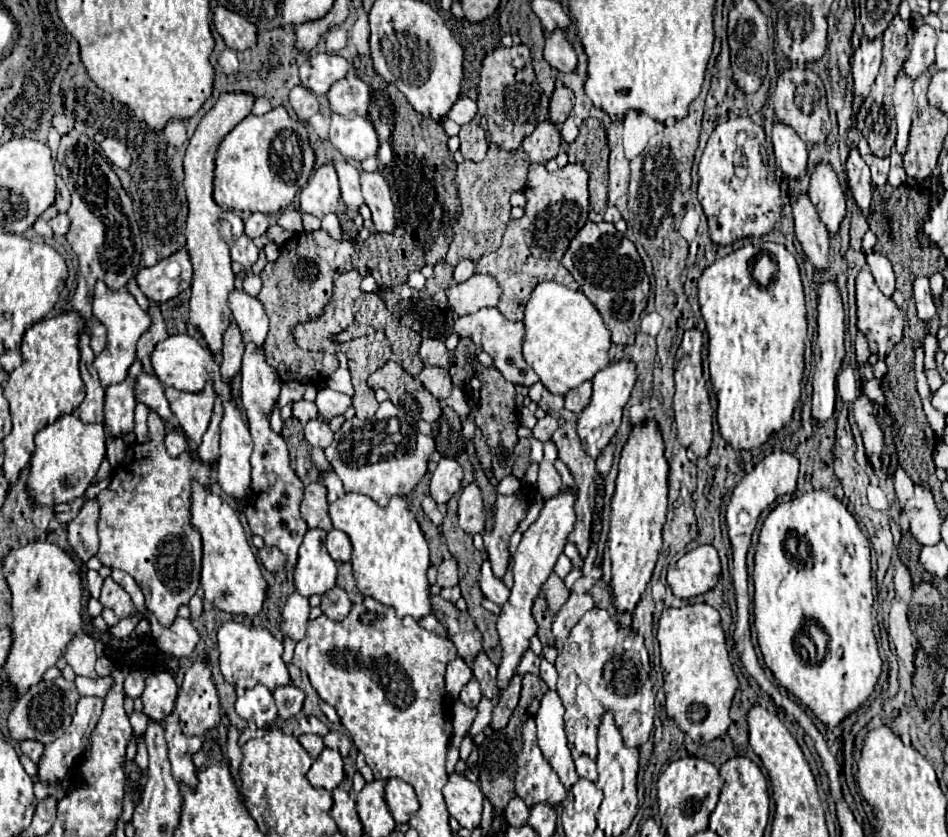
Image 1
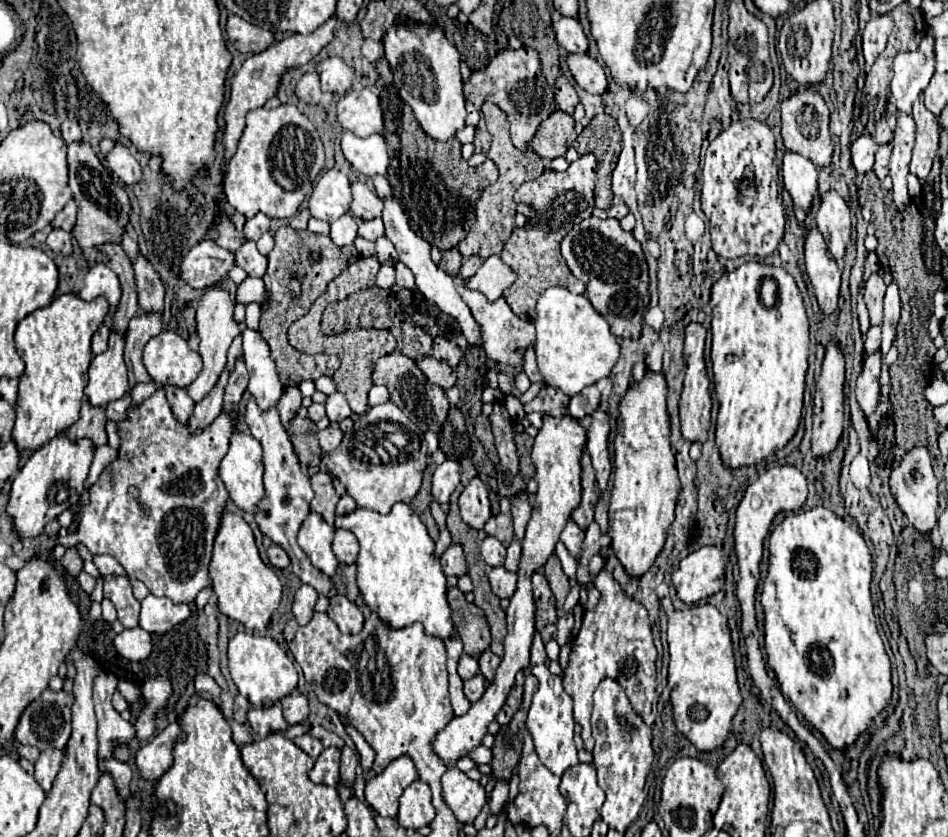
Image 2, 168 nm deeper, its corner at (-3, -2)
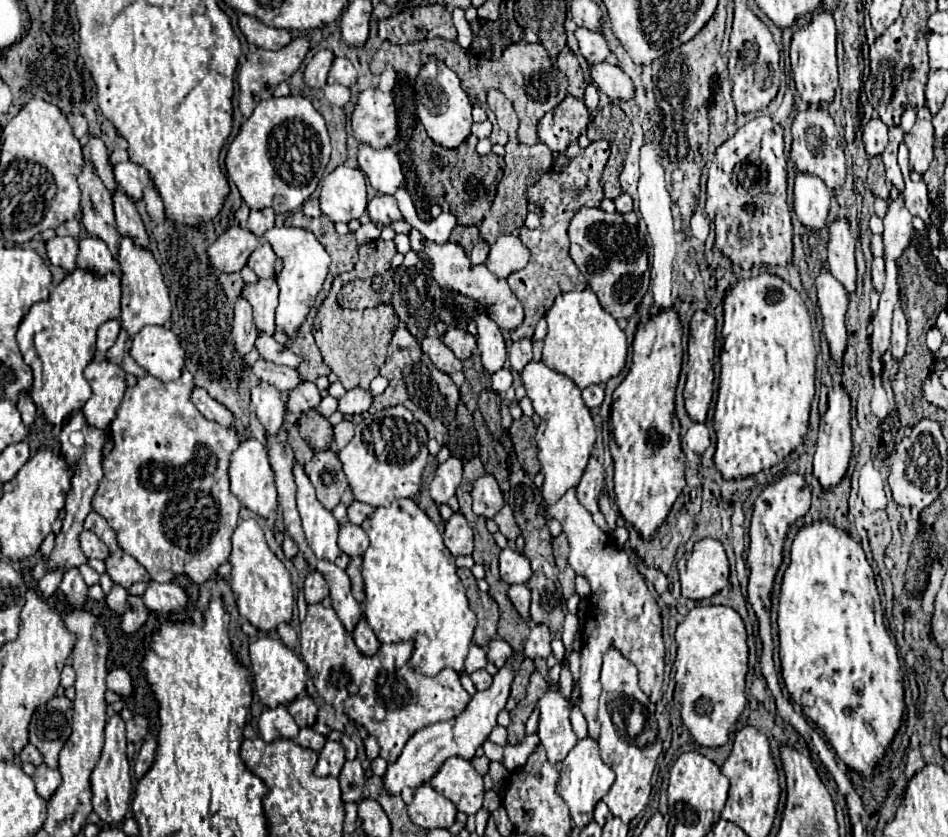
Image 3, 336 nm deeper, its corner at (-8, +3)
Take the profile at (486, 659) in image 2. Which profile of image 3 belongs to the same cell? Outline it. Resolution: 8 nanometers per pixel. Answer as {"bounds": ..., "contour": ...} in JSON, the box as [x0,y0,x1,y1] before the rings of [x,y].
{"bounds":[488,638,514,668],"contour":[[[494,638],[494,640],[488,644],[488,660],[490,660],[496,668],[502,668],[512,654],[514,654],[512,646],[510,646],[508,642],[504,642],[502,638]]]}

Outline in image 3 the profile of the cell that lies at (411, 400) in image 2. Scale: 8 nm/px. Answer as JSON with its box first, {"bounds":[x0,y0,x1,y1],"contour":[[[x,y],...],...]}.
{"bounds":[372,324,460,446],"contour":[[[400,324],[394,330],[394,338],[388,348],[388,358],[380,366],[380,374],[384,378],[388,378],[390,386],[384,390],[384,394],[374,398],[372,412],[402,404],[414,414],[414,418],[420,424],[426,426],[428,436],[444,446],[448,442],[448,426],[456,416],[456,408],[460,402],[460,390],[452,382],[452,378],[448,374],[444,374],[442,370],[438,370],[432,364],[432,360],[420,350],[418,340],[408,332],[408,328],[404,324]]]}

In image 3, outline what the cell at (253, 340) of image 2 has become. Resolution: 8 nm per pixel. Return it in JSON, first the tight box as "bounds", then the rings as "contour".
{"bounds":[252,386,284,436],"contour":[[[258,386],[252,390],[252,408],[270,436],[276,436],[284,422],[284,404],[274,386]]]}

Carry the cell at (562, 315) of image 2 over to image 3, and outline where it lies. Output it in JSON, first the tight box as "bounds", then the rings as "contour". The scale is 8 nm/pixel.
{"bounds":[542,288,626,388],"contour":[[[586,288],[582,292],[558,294],[552,308],[546,312],[548,334],[544,338],[542,360],[560,374],[566,374],[576,382],[578,388],[608,382],[618,376],[626,364],[626,334],[618,322],[608,314],[596,294]]]}

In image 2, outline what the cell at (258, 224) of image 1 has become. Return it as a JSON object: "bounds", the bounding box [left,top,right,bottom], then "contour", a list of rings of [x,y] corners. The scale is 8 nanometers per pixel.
{"bounds":[243,213,269,241],"contour":[[[257,213],[255,217],[247,219],[245,229],[243,229],[245,237],[247,237],[247,239],[253,239],[253,241],[257,241],[257,239],[259,239],[263,233],[267,233],[267,231],[269,231],[269,217],[263,215],[263,213]]]}

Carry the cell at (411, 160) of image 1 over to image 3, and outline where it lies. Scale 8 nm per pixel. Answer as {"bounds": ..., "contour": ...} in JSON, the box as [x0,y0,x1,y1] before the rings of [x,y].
{"bounds":[410,130,504,224],"contour":[[[416,130],[414,138],[410,140],[410,152],[412,152],[412,162],[414,170],[420,178],[420,184],[424,186],[426,196],[430,198],[430,204],[440,204],[446,212],[452,212],[458,218],[458,224],[480,224],[486,212],[492,206],[492,200],[496,196],[496,186],[502,178],[502,168],[504,168],[504,158],[496,154],[486,154],[480,156],[476,152],[478,138],[470,134],[464,144],[458,148],[442,148],[434,144],[424,130]]]}

